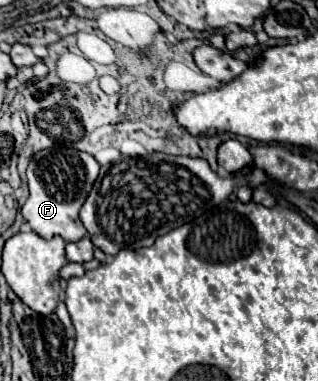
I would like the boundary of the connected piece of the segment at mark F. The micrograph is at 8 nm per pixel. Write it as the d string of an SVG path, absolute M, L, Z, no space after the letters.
M55 146L37 152L27 168L29 198L21 208L23 218L41 238L49 240L53 236L61 236L65 242L81 240L87 234L87 230L79 220L79 208L83 206L97 174L99 164L87 152L79 152L67 146Z

